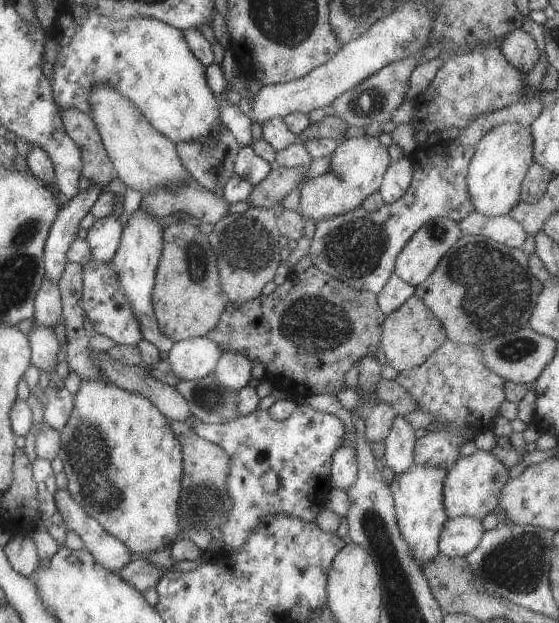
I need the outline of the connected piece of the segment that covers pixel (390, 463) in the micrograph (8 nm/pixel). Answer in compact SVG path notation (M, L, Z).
M396 416L383 441L385 471L390 477L397 477L409 467L413 467L414 441L414 431L407 419Z

